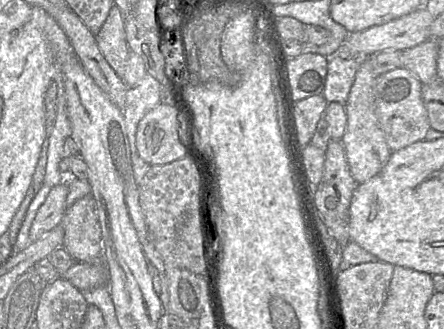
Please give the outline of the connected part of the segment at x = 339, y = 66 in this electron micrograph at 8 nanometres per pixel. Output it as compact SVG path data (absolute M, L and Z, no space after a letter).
M338 54L328 58L328 72L322 92L325 100L345 104L354 83L360 59L343 59Z

